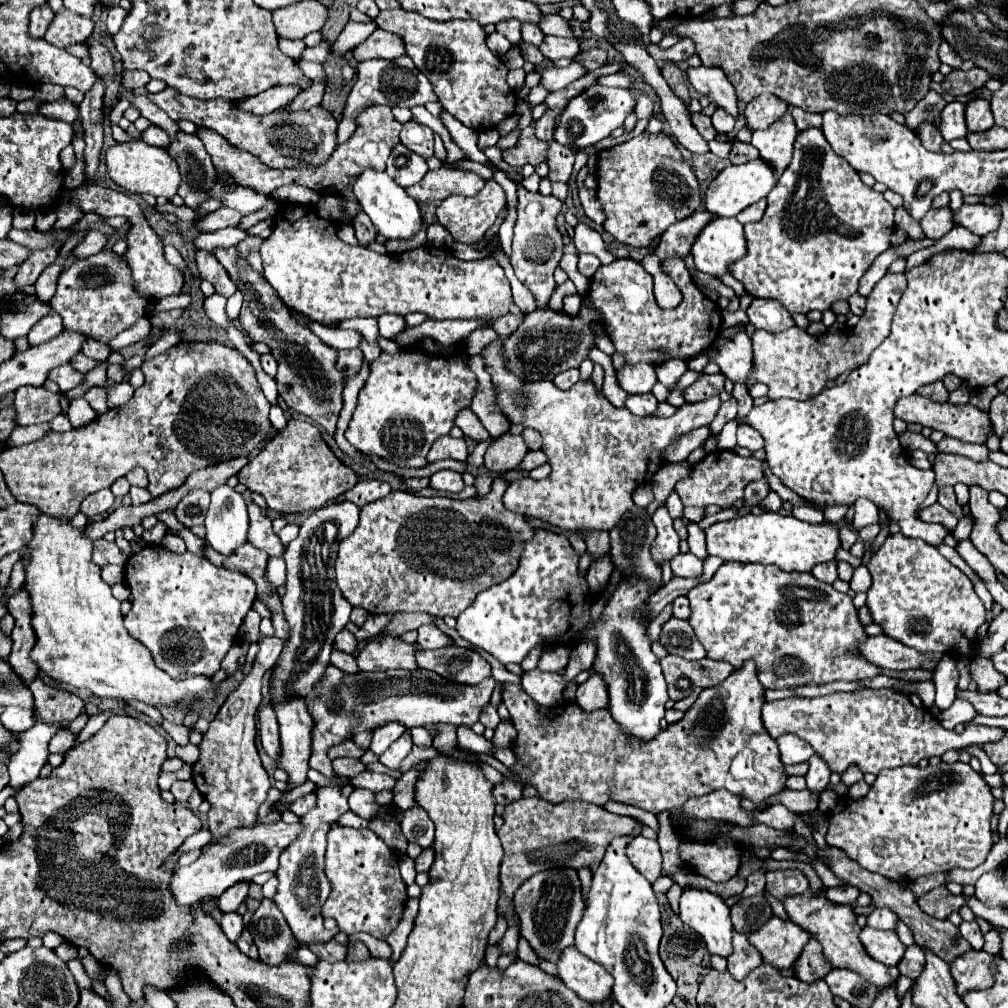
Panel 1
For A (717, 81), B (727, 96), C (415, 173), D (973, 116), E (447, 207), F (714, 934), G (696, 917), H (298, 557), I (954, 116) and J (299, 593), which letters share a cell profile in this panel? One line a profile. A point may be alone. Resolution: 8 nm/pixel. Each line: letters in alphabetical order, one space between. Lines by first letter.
A B
C
D
E
F G
H J
I

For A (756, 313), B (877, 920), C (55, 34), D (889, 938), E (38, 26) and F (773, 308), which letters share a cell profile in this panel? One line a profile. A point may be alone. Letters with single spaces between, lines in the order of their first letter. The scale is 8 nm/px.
A F
B
C
D
E

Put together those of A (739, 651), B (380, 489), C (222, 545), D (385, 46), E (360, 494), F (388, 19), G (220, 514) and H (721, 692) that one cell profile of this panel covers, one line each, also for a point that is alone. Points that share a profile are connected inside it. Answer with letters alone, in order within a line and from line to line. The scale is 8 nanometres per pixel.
A
B E
C G
D
F
H

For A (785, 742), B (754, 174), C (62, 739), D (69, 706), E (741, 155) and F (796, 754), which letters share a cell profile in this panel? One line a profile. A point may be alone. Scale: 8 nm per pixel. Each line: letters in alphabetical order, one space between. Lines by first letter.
A F
B
C
D
E

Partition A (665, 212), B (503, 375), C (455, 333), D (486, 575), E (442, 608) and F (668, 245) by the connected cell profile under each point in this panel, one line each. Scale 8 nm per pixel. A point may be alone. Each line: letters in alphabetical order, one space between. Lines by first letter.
A
B
C
D E
F

